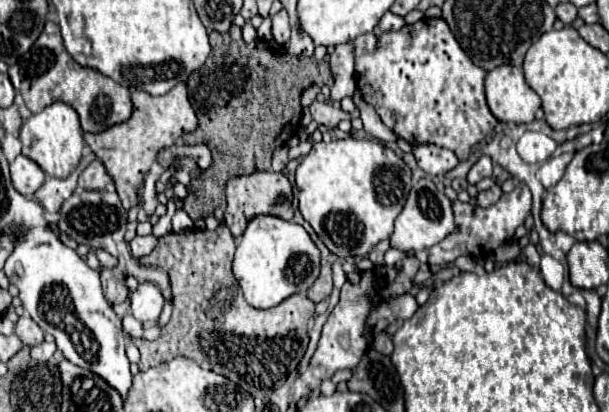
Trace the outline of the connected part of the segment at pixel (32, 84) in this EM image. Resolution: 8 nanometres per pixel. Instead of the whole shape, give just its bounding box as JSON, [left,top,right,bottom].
[19,22,133,132]

